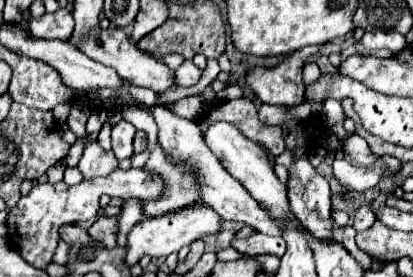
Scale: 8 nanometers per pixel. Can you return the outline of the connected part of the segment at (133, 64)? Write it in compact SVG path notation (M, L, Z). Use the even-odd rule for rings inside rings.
M96 28L92 30L86 40L78 46L86 56L90 56L92 60L96 62L102 62L110 68L114 68L124 80L130 80L130 84L134 86L142 86L142 88L152 88L154 92L166 92L170 88L178 88L176 80L174 80L174 70L168 68L164 62L156 60L152 54L146 54L142 52L136 42L132 38L128 38L124 34L122 28L116 28L116 30L102 30L102 28Z

